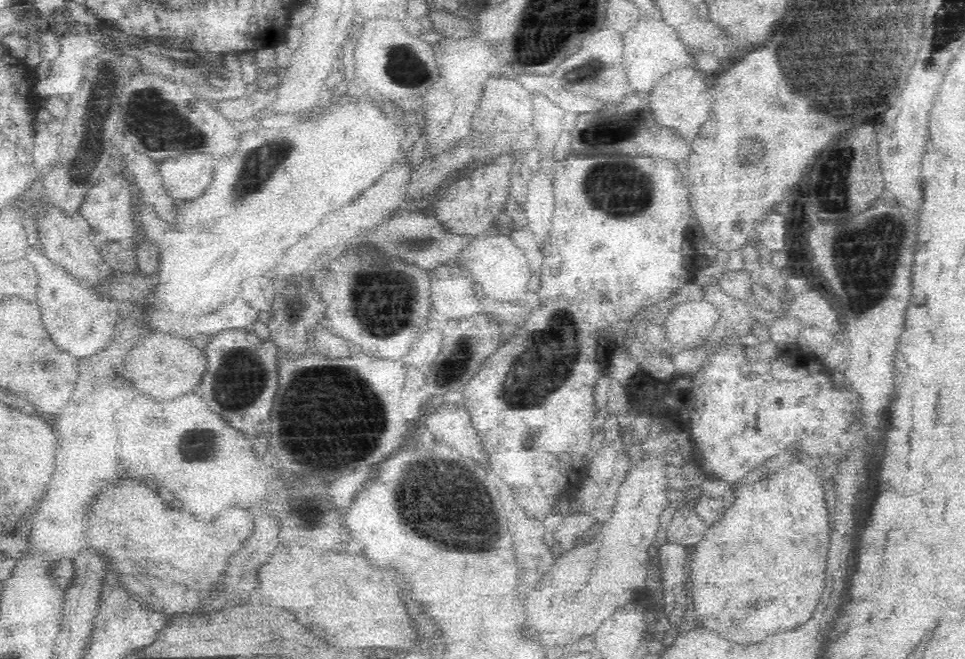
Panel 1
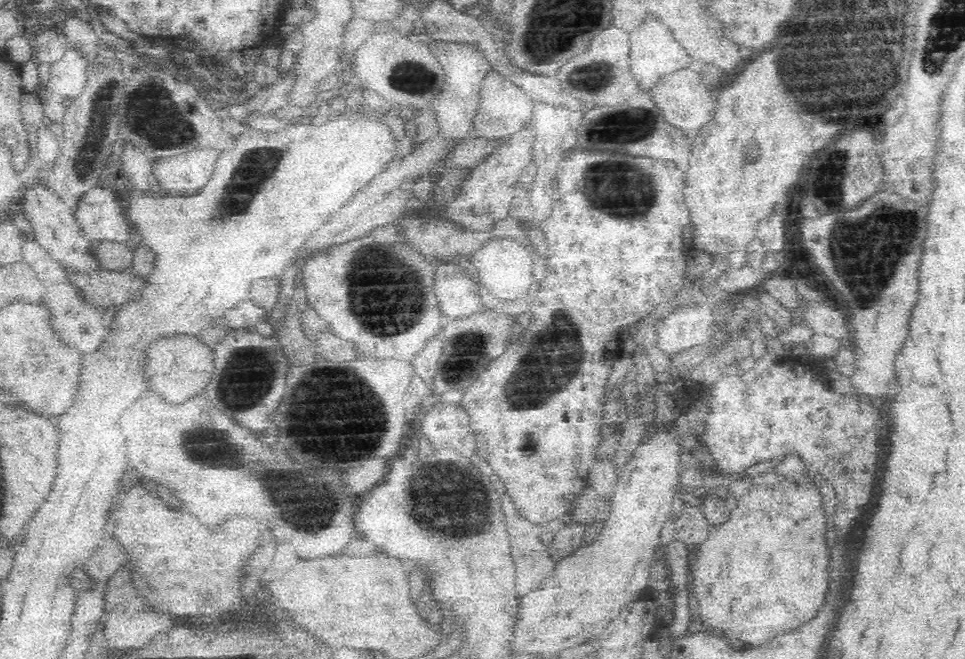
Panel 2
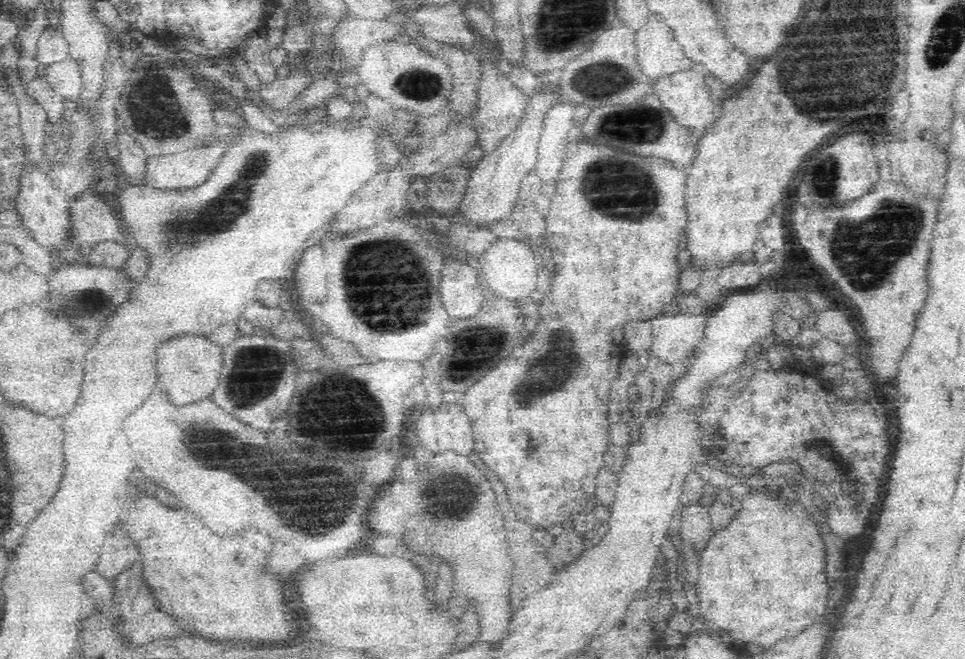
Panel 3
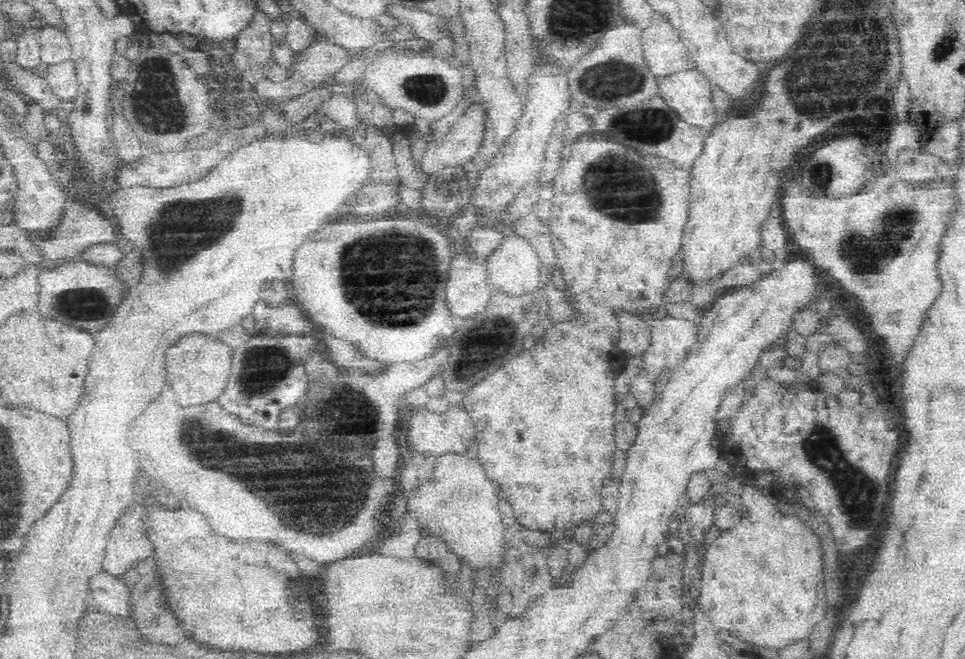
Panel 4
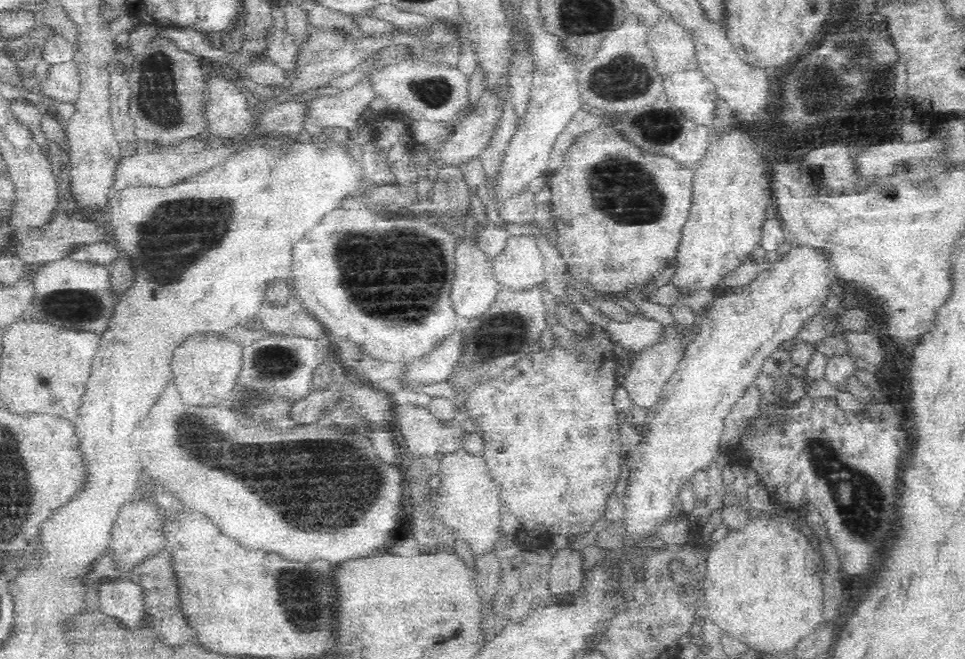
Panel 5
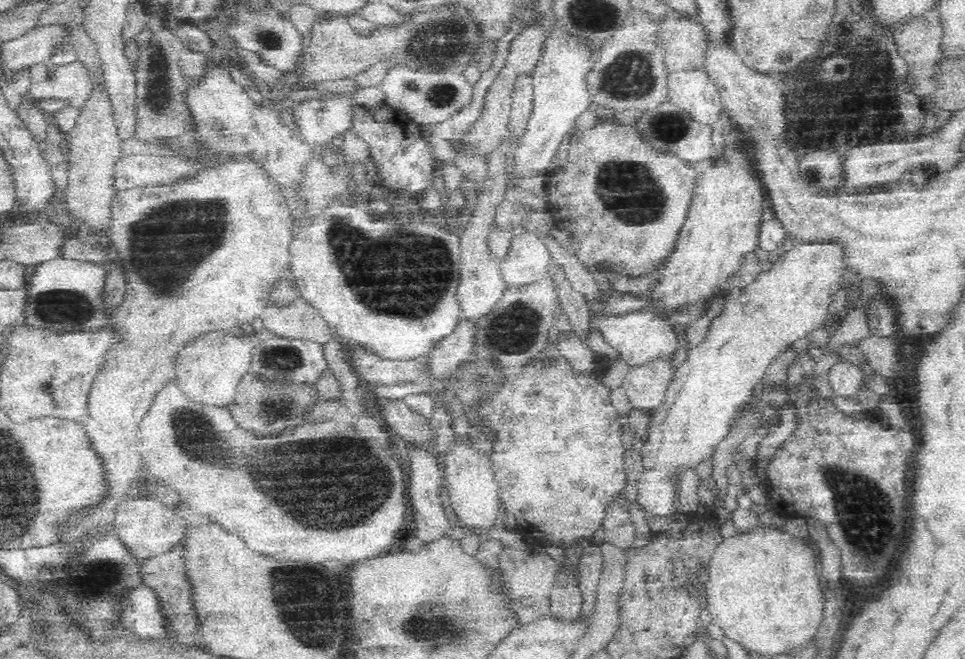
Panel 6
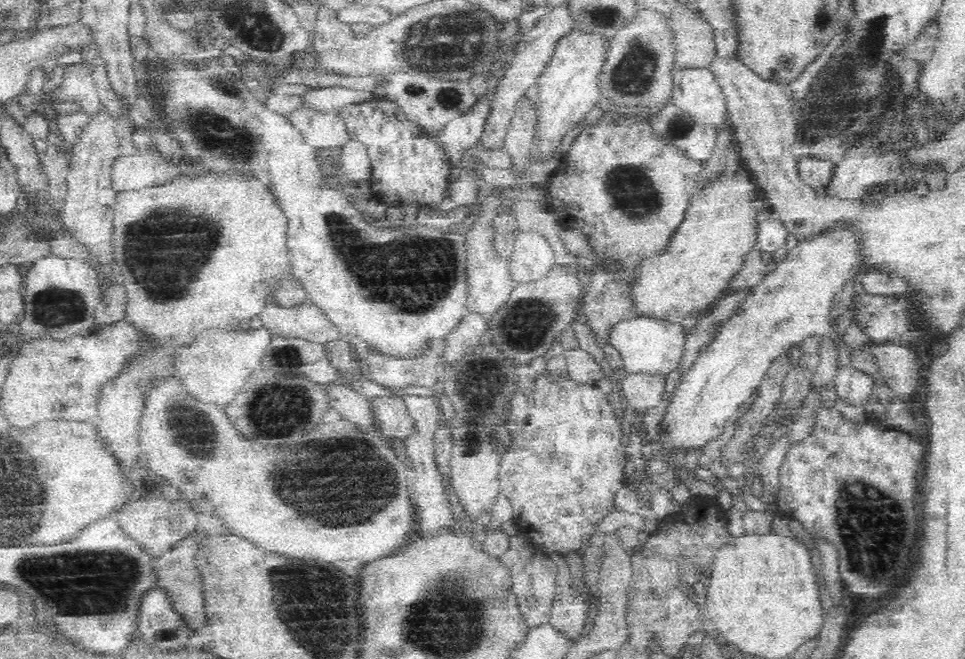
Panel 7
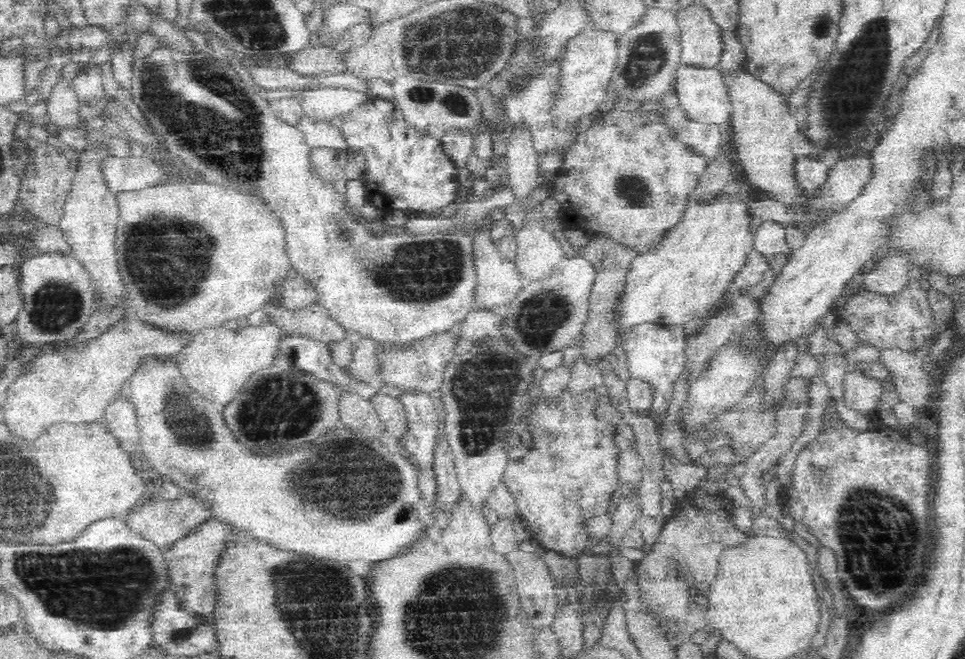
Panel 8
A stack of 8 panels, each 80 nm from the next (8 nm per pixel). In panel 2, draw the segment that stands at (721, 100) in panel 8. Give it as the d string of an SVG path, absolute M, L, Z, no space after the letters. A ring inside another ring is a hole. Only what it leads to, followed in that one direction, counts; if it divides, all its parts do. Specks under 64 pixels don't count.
M690 68L674 72L674 92L672 92L672 86L668 82L672 82L672 74L664 76L656 84L656 88L650 90L652 92L652 100L646 100L646 104L649 101L653 101L660 108L664 122L670 124L670 126L676 126L688 138L698 136L700 128L712 118L712 112L714 112L714 102L712 102L710 88L702 82L702 76L698 72L694 72L694 70L690 70Z

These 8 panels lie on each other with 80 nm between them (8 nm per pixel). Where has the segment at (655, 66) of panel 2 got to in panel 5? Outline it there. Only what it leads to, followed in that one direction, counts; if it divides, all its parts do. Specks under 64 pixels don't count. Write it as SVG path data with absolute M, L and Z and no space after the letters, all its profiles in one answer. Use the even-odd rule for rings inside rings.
M662 12L654 28L648 30L646 46L650 48L656 72L662 77L680 70L698 69L694 58L694 48L690 46L692 37L686 36L686 30L670 20L671 16Z

